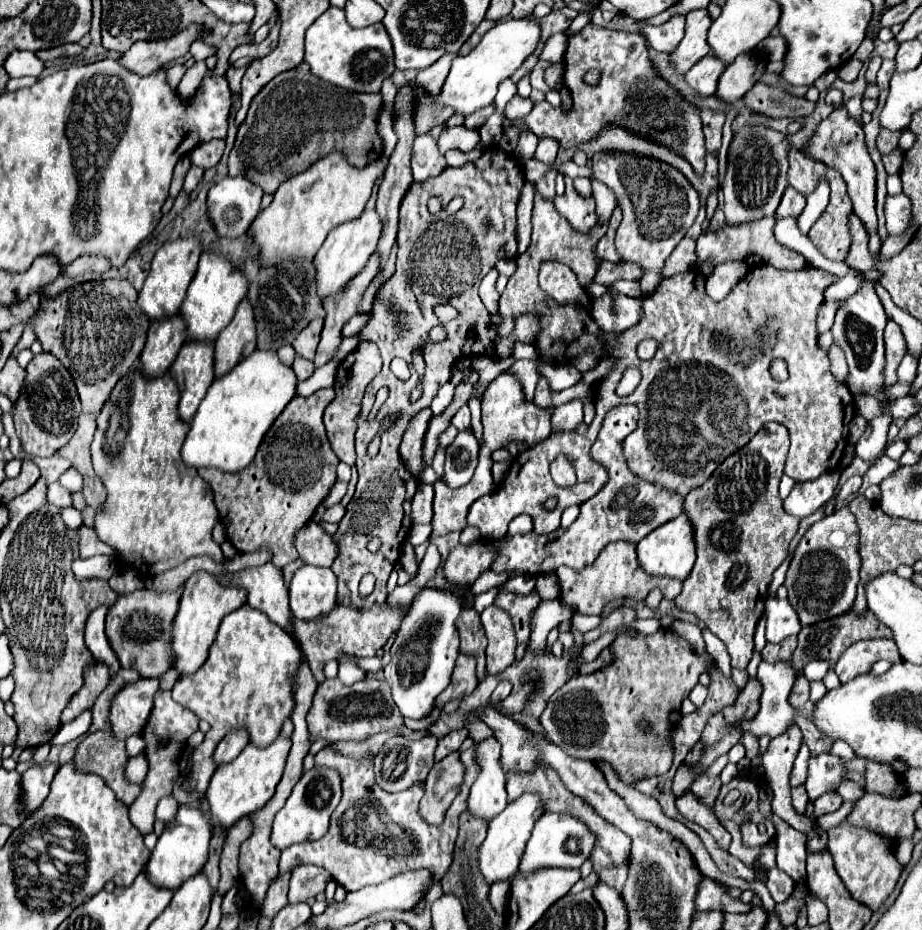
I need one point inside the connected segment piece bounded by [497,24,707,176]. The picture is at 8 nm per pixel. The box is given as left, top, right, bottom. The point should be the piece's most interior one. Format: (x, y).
(631, 94)

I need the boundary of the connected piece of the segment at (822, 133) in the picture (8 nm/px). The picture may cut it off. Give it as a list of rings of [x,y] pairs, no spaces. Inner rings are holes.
[[[839,106],[837,110],[833,110],[829,114],[829,118],[825,118],[817,126],[815,138],[809,142],[805,152],[809,156],[813,156],[815,160],[821,160],[823,164],[827,164],[827,166],[841,172],[841,176],[847,184],[847,192],[849,192],[851,202],[853,202],[853,212],[861,218],[867,232],[875,232],[877,230],[877,218],[875,218],[875,166],[873,166],[873,160],[871,160],[871,156],[865,148],[863,130],[857,126],[857,120],[847,114],[845,106]]]

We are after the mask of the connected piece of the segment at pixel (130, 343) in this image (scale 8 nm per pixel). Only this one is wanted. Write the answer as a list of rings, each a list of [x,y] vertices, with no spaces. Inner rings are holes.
[[[127,280],[83,282],[63,290],[57,298],[47,298],[43,290],[37,290],[37,294],[41,296],[41,308],[29,318],[29,324],[33,324],[35,338],[41,342],[43,352],[59,358],[71,372],[83,404],[79,428],[67,448],[61,448],[59,454],[69,458],[73,468],[79,470],[83,476],[83,496],[93,510],[99,510],[105,504],[107,494],[101,480],[93,472],[89,456],[97,412],[101,412],[117,380],[139,362],[151,320],[145,318],[141,308],[137,308],[137,290]]]

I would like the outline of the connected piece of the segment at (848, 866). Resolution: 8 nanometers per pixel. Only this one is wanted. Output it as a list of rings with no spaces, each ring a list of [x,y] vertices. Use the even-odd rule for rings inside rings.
[[[841,822],[829,828],[827,834],[829,834],[829,852],[833,856],[835,870],[841,876],[843,884],[857,902],[875,912],[883,904],[883,900],[893,892],[903,872],[903,864],[899,864],[895,858],[895,844],[867,828],[851,826],[849,822]]]

